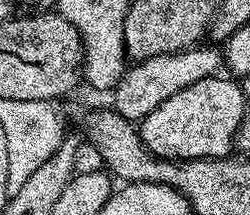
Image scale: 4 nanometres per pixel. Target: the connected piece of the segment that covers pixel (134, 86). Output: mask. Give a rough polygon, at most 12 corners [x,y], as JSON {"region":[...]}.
{"region":[[214,45],[128,65],[113,109],[143,121],[157,104],[216,77]]}

